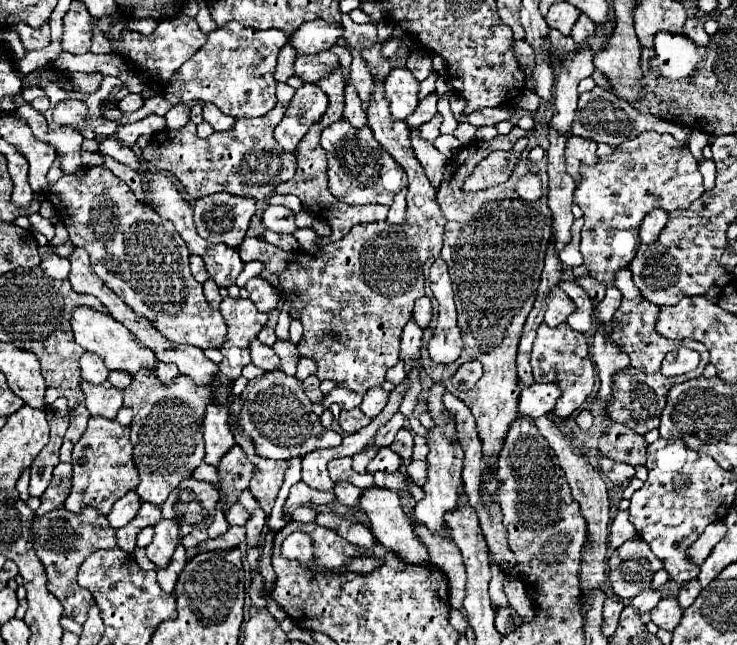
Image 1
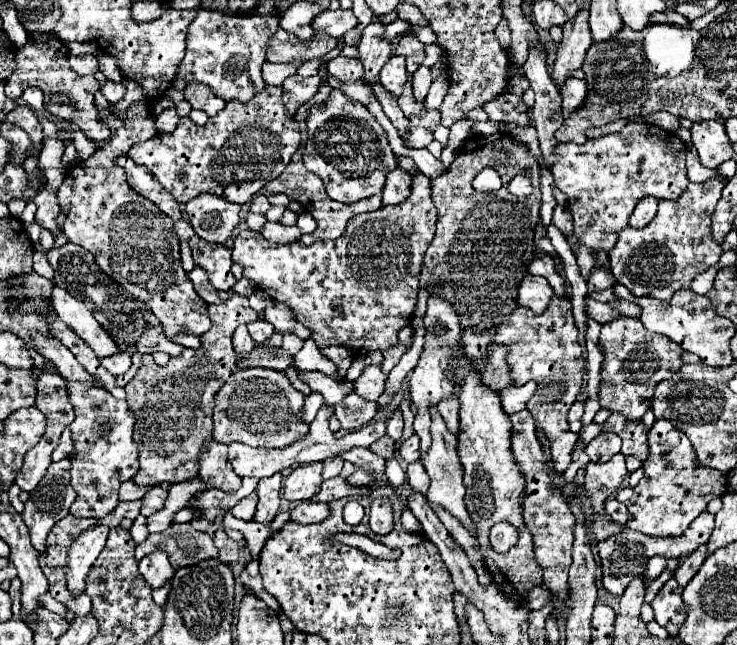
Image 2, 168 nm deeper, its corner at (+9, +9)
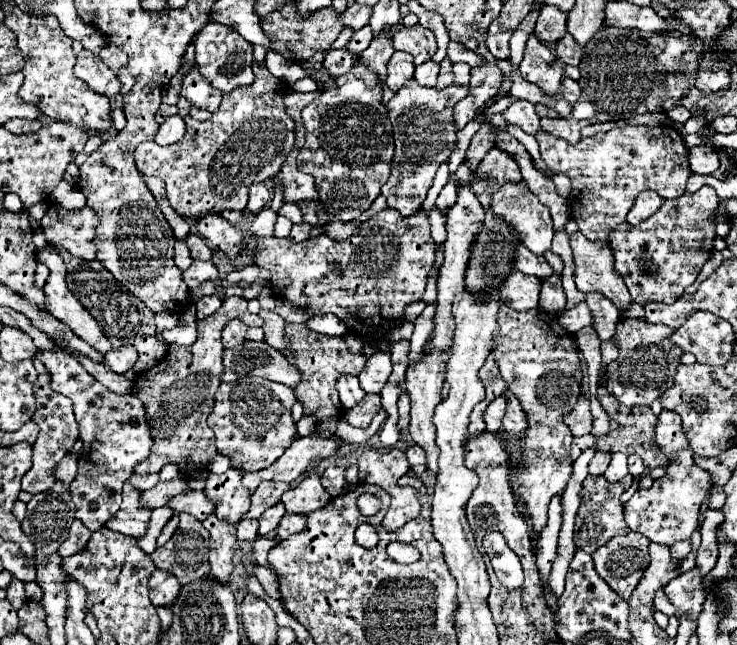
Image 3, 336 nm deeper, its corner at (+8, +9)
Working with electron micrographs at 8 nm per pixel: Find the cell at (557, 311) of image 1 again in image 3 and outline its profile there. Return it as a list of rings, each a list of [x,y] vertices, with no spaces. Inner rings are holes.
[[[515,271],[513,277],[505,281],[505,289],[501,289],[501,301],[515,311],[529,311],[539,305],[539,293],[541,279]]]

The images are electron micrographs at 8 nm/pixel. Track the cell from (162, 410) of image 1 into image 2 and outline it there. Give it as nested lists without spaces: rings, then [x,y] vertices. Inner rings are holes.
[[[232,295],[224,303],[210,305],[208,317],[212,327],[202,335],[200,349],[184,349],[180,357],[170,359],[166,365],[156,365],[152,355],[144,355],[142,367],[124,387],[130,409],[136,415],[134,441],[140,453],[140,469],[134,475],[134,483],[140,487],[162,481],[180,483],[198,475],[200,449],[212,439],[214,395],[228,381],[236,365],[232,333],[238,325],[258,321],[256,311],[248,305],[248,297],[242,295]]]

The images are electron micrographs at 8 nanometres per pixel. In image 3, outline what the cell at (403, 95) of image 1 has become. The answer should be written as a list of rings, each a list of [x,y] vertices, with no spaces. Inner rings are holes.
[[[395,51],[391,61],[387,63],[387,81],[389,81],[389,89],[393,91],[399,91],[405,81],[413,79],[413,71],[415,71],[415,65],[413,65],[413,57],[409,53],[403,53],[403,51]]]

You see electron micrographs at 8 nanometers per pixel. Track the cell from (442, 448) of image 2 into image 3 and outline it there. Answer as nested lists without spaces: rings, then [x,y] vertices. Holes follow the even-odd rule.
[[[449,351],[445,353],[433,353],[433,357],[425,357],[425,361],[417,361],[417,365],[413,369],[407,371],[407,393],[411,397],[411,425],[409,425],[409,435],[411,439],[427,453],[427,469],[431,473],[437,475],[439,467],[437,467],[437,445],[435,445],[435,429],[433,429],[433,409],[439,405],[441,401],[441,387],[445,381],[445,361],[449,359]]]

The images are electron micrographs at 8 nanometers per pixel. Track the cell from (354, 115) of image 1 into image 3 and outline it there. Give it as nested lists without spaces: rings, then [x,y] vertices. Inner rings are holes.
[[[335,49],[335,51],[325,53],[323,67],[325,67],[325,71],[329,75],[339,77],[339,75],[345,75],[355,63],[357,63],[357,55],[355,53],[349,53],[347,49]]]

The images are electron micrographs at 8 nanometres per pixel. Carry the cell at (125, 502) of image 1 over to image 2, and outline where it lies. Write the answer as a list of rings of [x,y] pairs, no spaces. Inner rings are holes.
[[[132,479],[124,481],[120,487],[120,501],[134,501],[134,499],[142,499],[144,493],[148,493],[148,489],[140,489]]]

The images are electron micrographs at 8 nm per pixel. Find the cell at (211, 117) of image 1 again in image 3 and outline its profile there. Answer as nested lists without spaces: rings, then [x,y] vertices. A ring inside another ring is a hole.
[[[197,65],[185,75],[183,79],[183,87],[181,87],[181,95],[195,107],[199,109],[207,109],[211,113],[215,113],[221,105],[221,91],[213,89],[213,85],[209,85],[209,81],[205,81],[197,69]]]

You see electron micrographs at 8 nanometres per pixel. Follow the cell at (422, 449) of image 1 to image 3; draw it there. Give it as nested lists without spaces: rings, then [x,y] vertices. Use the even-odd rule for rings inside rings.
[[[417,445],[409,447],[405,455],[407,455],[407,461],[409,461],[411,467],[413,467],[413,465],[419,465],[419,463],[425,463],[425,451],[423,451],[421,447],[417,447]]]

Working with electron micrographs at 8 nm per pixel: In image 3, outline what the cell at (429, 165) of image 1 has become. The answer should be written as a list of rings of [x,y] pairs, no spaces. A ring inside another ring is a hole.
[[[373,37],[371,45],[359,55],[359,59],[363,61],[363,65],[369,69],[369,71],[375,71],[379,81],[381,81],[381,87],[383,87],[383,105],[387,105],[391,99],[393,99],[393,91],[387,87],[385,79],[387,79],[387,63],[393,55],[393,41],[391,37]]]

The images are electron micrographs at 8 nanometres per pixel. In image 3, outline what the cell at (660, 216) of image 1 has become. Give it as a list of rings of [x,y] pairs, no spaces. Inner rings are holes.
[[[653,191],[639,193],[639,195],[637,195],[637,201],[635,201],[635,205],[633,205],[633,209],[629,211],[627,223],[639,225],[641,221],[649,219],[649,217],[661,207],[661,203],[663,203],[663,199],[661,199],[657,193],[653,193]]]

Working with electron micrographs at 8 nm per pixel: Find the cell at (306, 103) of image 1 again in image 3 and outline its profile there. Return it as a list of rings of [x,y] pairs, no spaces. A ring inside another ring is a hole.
[[[303,77],[297,83],[293,83],[291,89],[293,91],[299,91],[299,93],[311,93],[311,91],[317,89],[317,81],[313,77]]]

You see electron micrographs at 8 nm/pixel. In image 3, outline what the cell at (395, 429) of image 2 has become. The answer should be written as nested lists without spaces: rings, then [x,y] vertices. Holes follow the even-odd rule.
[[[403,393],[399,397],[399,423],[397,423],[397,429],[399,433],[405,433],[409,427],[409,395]]]

